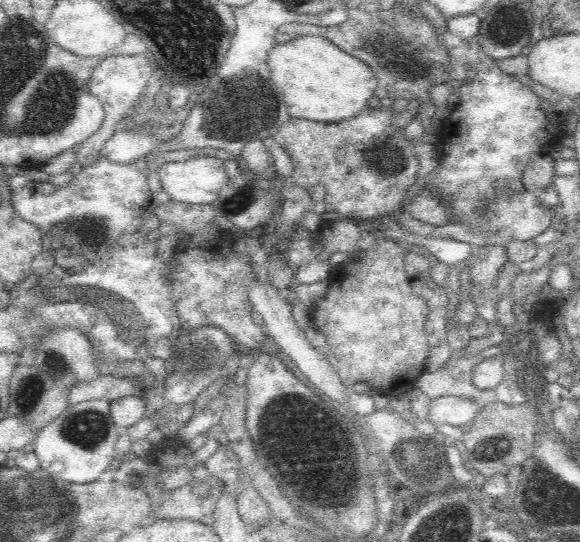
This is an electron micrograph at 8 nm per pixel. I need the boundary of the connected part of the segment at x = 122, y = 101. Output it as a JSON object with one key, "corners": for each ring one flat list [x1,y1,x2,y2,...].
{"corners":[[117,55,117,57,107,57,95,71,93,71,93,81,91,81,91,93,99,97,99,101,105,107,105,119,101,129,89,137,83,145,83,149,77,153,77,161,81,161,81,165,89,165,93,161,97,161,101,157,101,149,105,147,105,143,117,133,117,125,121,125,121,121,127,117,127,113,131,111,131,107,137,103,137,99,141,95,145,95,145,89,149,85,149,79,153,77,153,65,145,55]]}

